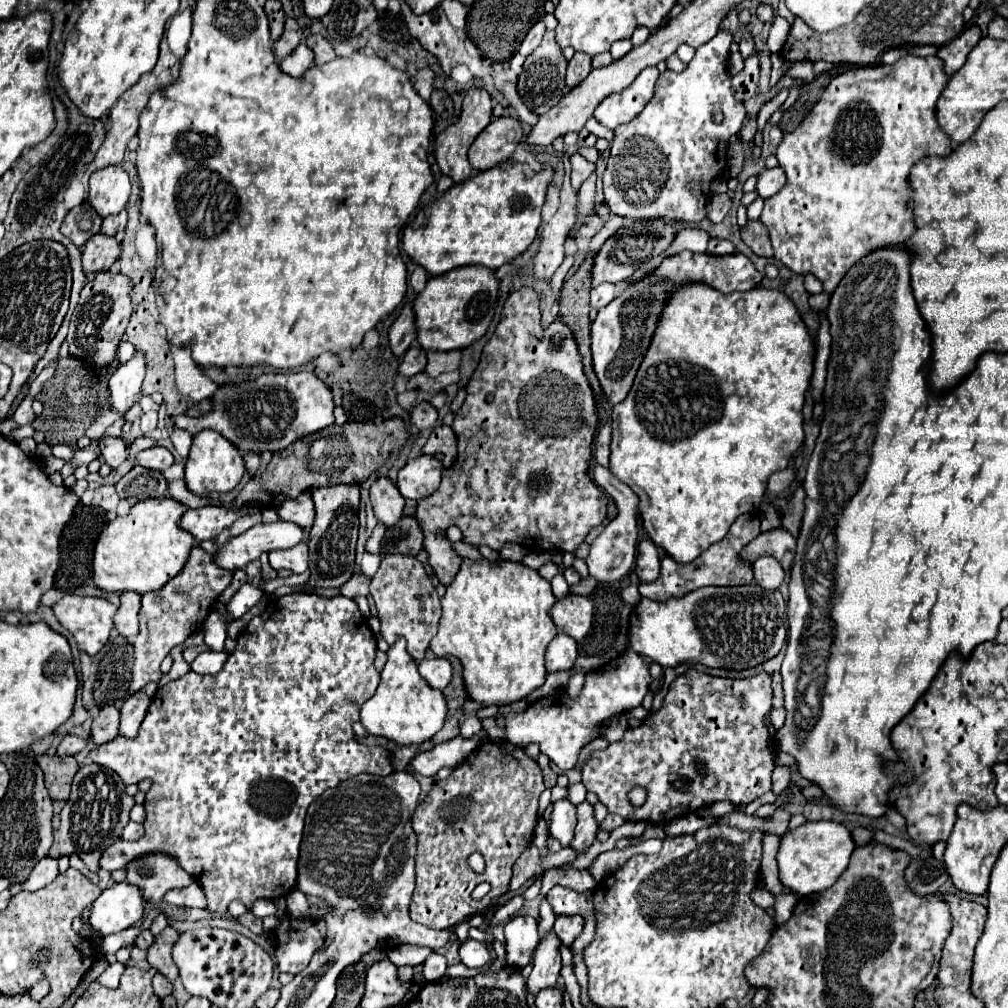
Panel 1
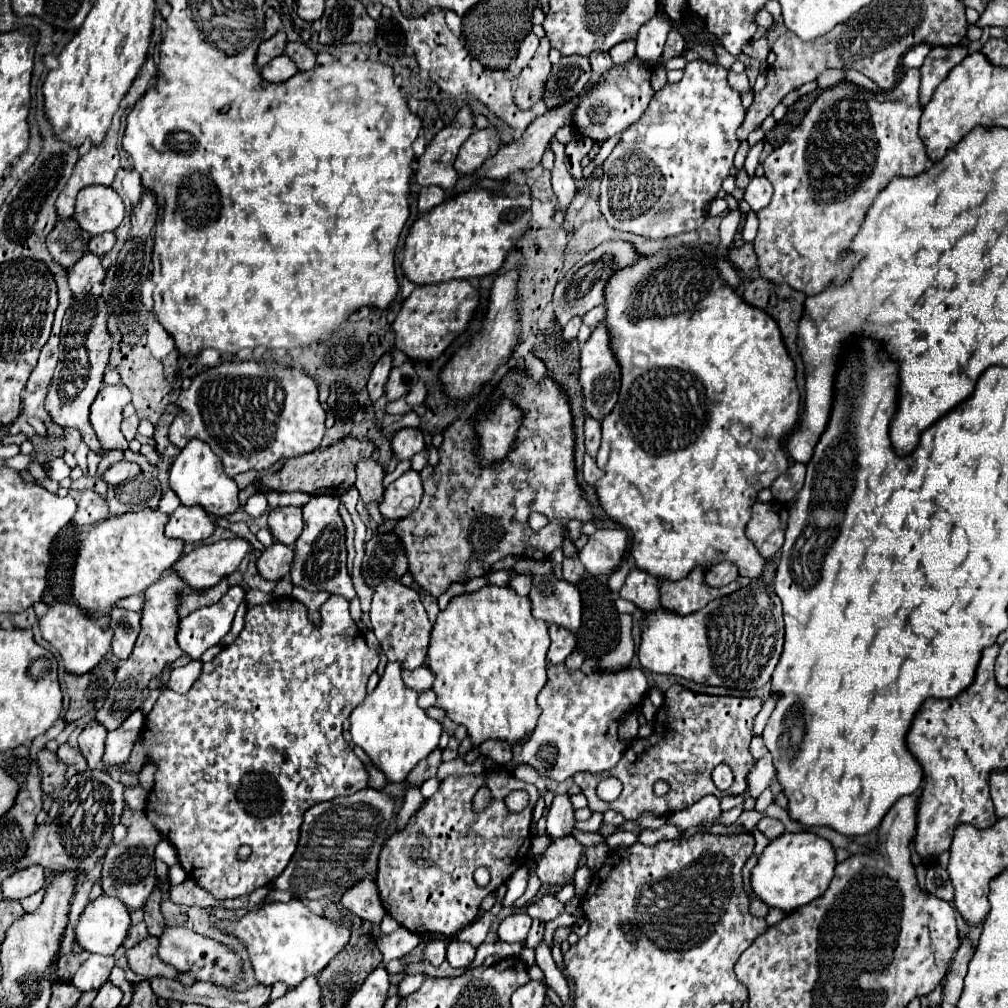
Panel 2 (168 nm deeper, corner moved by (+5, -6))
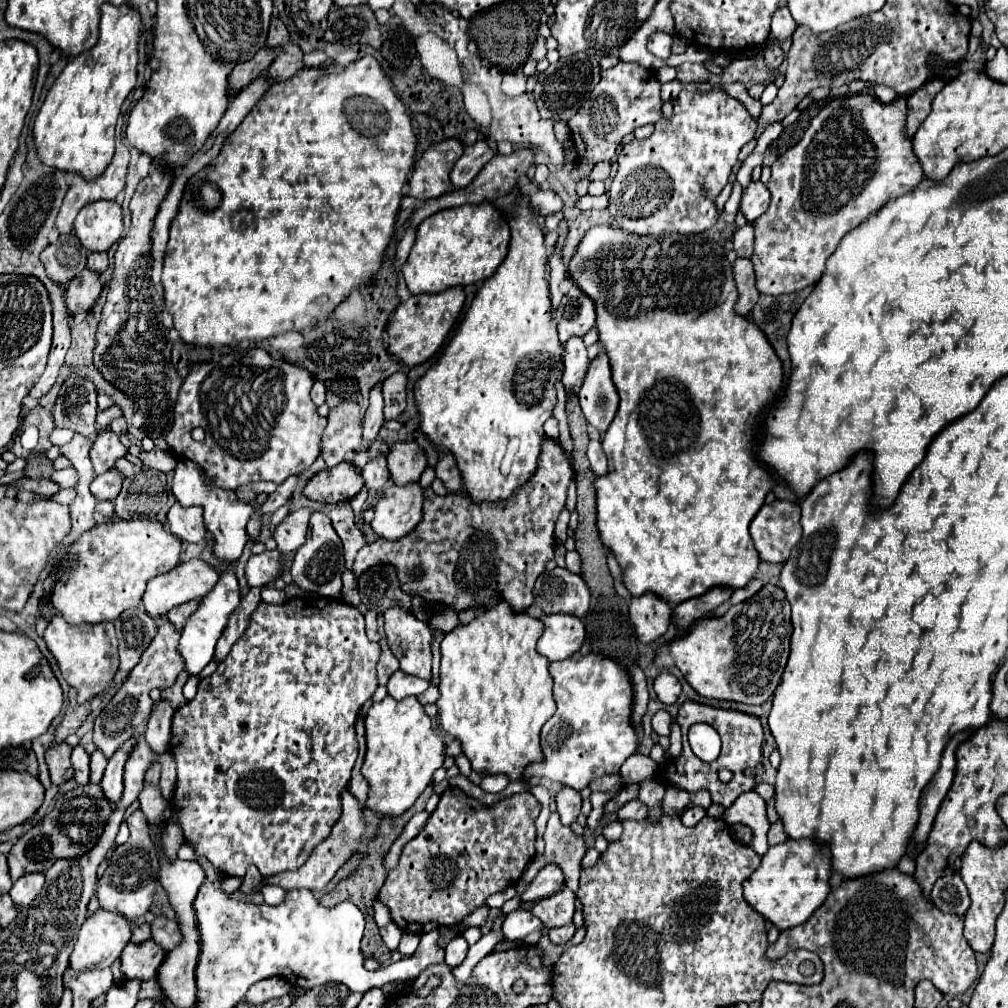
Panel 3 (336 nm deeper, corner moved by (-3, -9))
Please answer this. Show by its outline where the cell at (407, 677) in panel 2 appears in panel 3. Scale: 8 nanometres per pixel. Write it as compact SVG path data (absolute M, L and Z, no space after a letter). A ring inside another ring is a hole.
M402 670L394 672L388 680L388 694L394 698L406 698L406 696L420 696L428 688L428 680L420 680L416 676L410 676Z

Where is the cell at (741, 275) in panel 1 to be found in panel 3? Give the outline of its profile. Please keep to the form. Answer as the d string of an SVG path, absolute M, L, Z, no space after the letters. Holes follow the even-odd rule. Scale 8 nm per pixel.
M600 352L592 360L578 396L580 396L584 418L604 434L620 402L618 390L612 382L612 370L608 364L608 356L604 352Z

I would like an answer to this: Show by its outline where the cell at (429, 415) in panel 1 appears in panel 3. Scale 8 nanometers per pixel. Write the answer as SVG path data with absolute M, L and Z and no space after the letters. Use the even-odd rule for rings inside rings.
M396 442L388 452L390 476L396 484L408 484L420 480L420 474L428 466L424 450L416 442Z

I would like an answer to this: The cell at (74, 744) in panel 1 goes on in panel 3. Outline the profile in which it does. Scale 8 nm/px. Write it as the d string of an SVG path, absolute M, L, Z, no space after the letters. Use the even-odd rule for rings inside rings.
M78 744L72 750L72 766L74 766L74 778L78 784L88 784L90 778L90 756L86 750Z

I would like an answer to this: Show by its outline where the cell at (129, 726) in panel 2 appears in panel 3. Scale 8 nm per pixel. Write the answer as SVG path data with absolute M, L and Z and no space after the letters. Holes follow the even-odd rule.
M134 734L132 738L128 738L116 752L114 756L110 758L108 766L106 766L106 772L104 772L104 778L100 782L104 794L108 794L108 798L112 798L112 804L116 804L122 796L122 790L124 790L124 766L132 754L132 750L136 748L136 742L138 742L138 734Z

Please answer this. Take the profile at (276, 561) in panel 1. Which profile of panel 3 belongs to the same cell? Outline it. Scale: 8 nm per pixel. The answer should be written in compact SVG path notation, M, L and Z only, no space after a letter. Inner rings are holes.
M266 550L262 554L256 554L246 564L246 580L250 586L266 586L272 580L280 578L284 572L284 566L280 562L278 550Z

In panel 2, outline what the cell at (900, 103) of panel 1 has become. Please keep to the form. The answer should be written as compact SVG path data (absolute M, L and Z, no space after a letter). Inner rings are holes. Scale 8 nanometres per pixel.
M906 69L888 93L870 93L864 87L842 81L822 91L802 123L788 135L786 143L764 159L764 177L772 183L774 195L770 205L758 211L760 229L754 239L754 251L758 255L760 277L772 283L786 283L806 295L820 293L832 279L844 281L848 277L856 259L850 259L844 247L858 233L876 195L894 175L914 177L932 165L918 137L918 121L922 115L918 87L920 69Z

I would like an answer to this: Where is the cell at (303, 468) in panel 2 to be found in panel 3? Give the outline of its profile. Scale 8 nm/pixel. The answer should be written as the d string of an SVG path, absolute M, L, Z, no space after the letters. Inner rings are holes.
M340 462L334 468L316 472L304 486L304 496L314 502L352 500L364 486L362 474L352 462Z

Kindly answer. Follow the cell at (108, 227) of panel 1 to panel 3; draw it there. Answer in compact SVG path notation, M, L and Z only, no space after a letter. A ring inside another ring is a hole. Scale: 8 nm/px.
M90 252L88 254L88 268L104 272L108 268L108 252Z

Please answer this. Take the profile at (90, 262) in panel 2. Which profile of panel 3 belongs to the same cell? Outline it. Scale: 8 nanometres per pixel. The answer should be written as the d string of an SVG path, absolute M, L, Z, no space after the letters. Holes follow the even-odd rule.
M86 268L66 284L66 306L70 312L90 310L94 308L94 302L100 296L100 292L100 274L96 270Z

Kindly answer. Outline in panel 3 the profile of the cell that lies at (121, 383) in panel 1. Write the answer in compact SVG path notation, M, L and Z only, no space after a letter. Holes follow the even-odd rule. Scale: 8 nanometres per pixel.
M106 426L104 430L100 430L96 442L90 448L90 460L92 460L94 472L102 474L104 470L112 468L118 458L126 454L128 454L128 446L124 446L120 442L120 436L110 426Z

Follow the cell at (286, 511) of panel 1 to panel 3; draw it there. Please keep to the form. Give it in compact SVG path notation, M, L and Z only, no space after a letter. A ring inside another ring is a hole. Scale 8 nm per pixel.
M300 508L290 512L278 526L274 532L274 540L278 542L278 550L288 554L288 552L296 552L304 542L306 542L306 534L308 534L308 520L312 516L312 508Z

